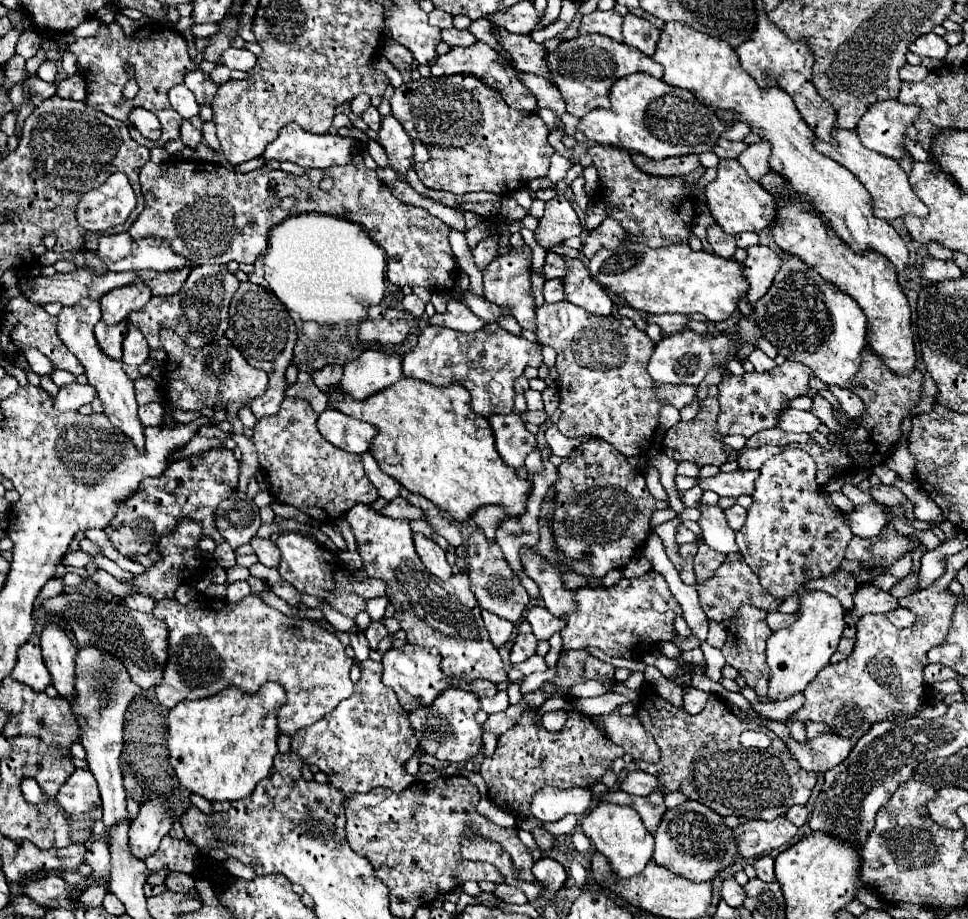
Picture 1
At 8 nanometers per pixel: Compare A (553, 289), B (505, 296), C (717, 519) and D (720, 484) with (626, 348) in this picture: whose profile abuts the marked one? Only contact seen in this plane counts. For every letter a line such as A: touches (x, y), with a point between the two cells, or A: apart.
A: touches (556, 301)
B: touches (535, 321)
C: apart
D: apart

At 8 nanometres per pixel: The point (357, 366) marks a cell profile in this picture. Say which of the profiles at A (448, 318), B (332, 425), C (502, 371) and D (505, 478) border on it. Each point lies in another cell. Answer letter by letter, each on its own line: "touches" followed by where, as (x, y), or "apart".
A: apart
B: apart
C: touches (401, 367)
D: touches (370, 395)

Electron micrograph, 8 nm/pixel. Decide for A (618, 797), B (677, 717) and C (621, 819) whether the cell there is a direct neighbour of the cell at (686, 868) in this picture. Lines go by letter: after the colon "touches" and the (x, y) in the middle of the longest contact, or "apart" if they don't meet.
A: touches (660, 821)
B: touches (706, 806)
C: touches (653, 848)

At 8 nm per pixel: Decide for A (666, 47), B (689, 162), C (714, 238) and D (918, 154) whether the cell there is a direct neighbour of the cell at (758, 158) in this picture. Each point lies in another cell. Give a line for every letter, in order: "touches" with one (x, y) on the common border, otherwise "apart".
A: touches (770, 151)
B: apart
C: apart
D: apart

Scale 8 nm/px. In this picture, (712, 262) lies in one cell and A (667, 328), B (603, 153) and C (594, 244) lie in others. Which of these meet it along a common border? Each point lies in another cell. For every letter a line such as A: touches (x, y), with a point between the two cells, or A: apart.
A: touches (665, 313)
B: touches (655, 247)
C: touches (607, 248)

